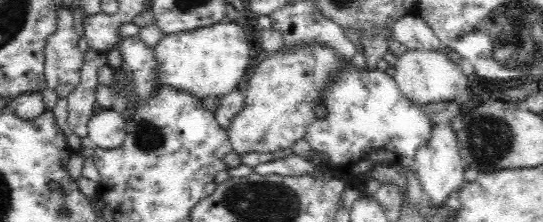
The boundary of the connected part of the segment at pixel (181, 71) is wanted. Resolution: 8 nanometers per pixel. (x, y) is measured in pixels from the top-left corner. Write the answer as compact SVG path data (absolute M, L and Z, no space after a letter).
M216 23L194 30L165 34L153 48L158 61L161 86L168 85L192 93L198 98L222 97L238 87L246 75L250 48L240 25Z

